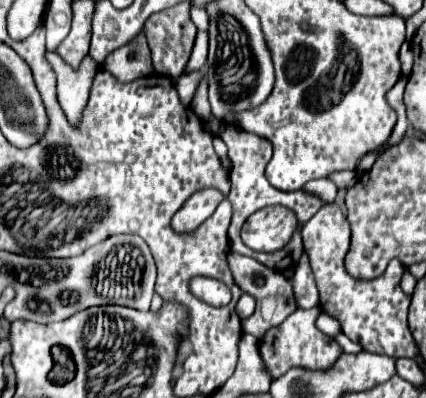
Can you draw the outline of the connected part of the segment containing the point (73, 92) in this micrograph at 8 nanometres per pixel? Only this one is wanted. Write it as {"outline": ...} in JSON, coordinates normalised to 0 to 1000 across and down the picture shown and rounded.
{"outline":[[[113,131],[108,151],[117,156],[117,166],[127,171],[127,181],[136,191],[134,241],[143,254],[146,276],[155,281],[164,307],[183,307],[192,271],[202,266],[202,251],[207,251],[207,226],[216,216],[216,196],[230,181],[225,156],[216,156],[216,146],[202,141],[192,151],[188,171],[164,171],[127,131]]]}

